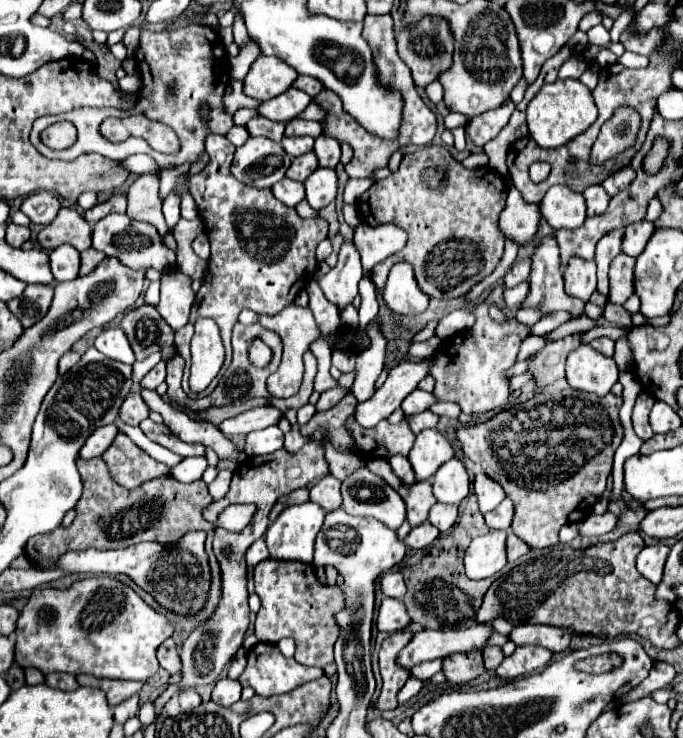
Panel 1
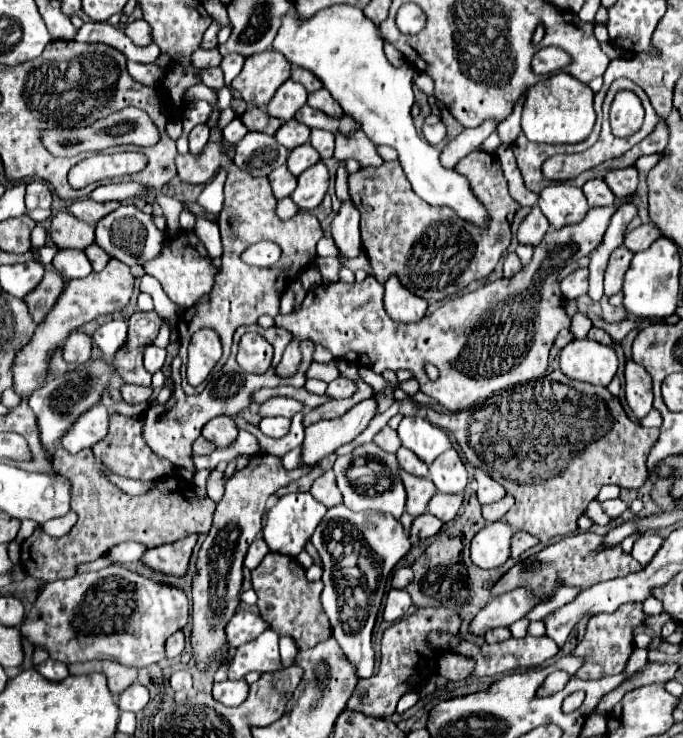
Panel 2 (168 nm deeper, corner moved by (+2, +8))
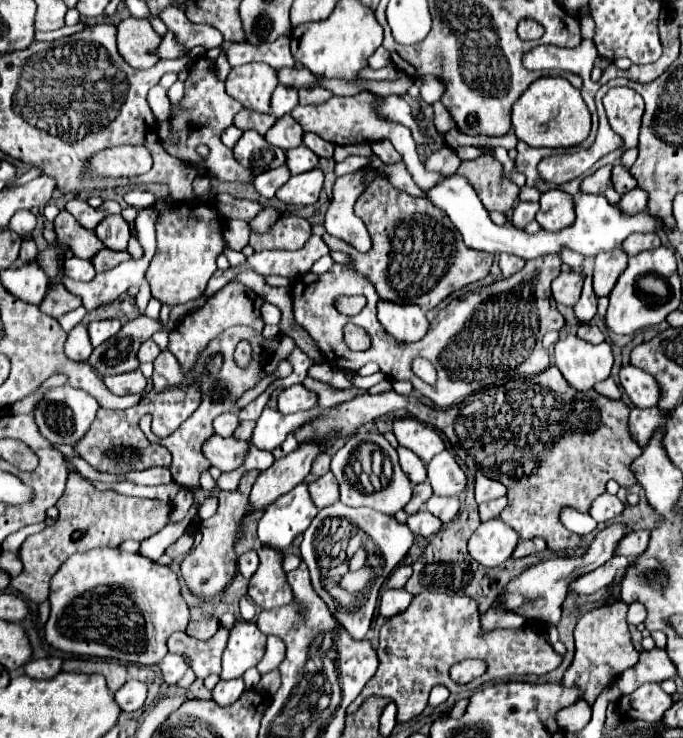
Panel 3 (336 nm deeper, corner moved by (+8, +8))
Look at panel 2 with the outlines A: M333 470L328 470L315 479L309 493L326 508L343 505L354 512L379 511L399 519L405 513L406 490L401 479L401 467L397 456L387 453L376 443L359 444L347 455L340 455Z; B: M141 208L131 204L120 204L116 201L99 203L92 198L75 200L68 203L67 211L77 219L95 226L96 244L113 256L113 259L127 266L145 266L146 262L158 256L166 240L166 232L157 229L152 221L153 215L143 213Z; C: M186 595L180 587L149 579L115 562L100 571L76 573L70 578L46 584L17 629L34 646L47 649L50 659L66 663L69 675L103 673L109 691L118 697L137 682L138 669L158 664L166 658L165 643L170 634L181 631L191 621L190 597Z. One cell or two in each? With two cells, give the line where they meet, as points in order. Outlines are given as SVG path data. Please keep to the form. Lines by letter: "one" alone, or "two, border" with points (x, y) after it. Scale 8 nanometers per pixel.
A: two, border (333, 469), (336, 486), (341, 492), (342, 504)
B: two, border (121, 204), (107, 214), (94, 225)
C: two, border (67, 665), (77, 661), (111, 659), (126, 666), (134, 666), (137, 669)

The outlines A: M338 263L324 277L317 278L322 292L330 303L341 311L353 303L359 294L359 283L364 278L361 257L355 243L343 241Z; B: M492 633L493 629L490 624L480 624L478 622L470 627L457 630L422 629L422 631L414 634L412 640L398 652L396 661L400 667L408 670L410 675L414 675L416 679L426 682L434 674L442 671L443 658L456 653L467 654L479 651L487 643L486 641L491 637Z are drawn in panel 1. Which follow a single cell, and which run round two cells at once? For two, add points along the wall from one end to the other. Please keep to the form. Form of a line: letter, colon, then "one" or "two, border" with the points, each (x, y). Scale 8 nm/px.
A: one
B: two, border (442, 658), (432, 658), (416, 664), (410, 671)

